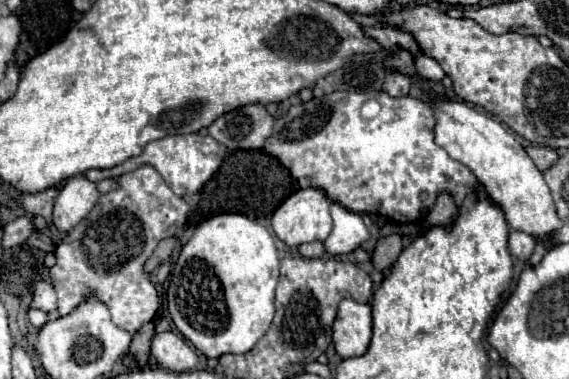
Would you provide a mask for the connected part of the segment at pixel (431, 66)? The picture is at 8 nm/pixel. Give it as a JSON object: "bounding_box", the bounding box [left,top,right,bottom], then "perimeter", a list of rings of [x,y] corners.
{"bounding_box":[414,58,444,82],"perimeter":[[[416,58],[414,64],[416,64],[416,74],[420,78],[430,80],[430,82],[442,82],[444,70],[440,68],[440,64],[434,58]]]}

